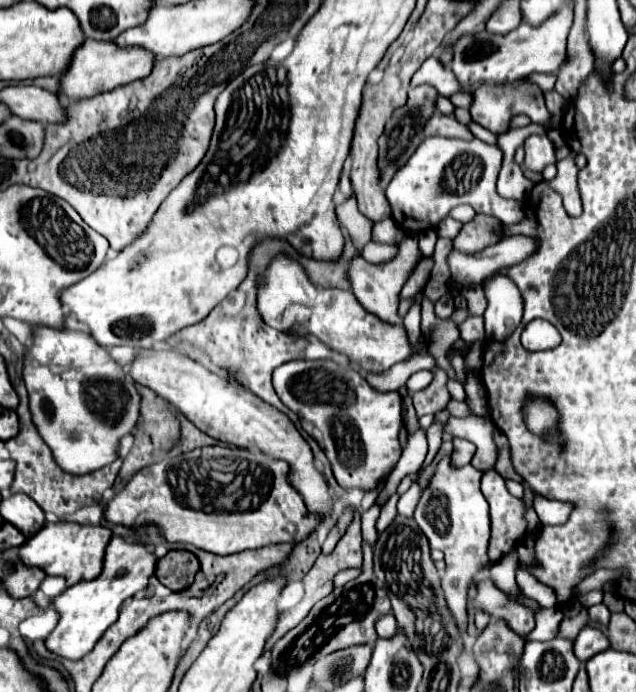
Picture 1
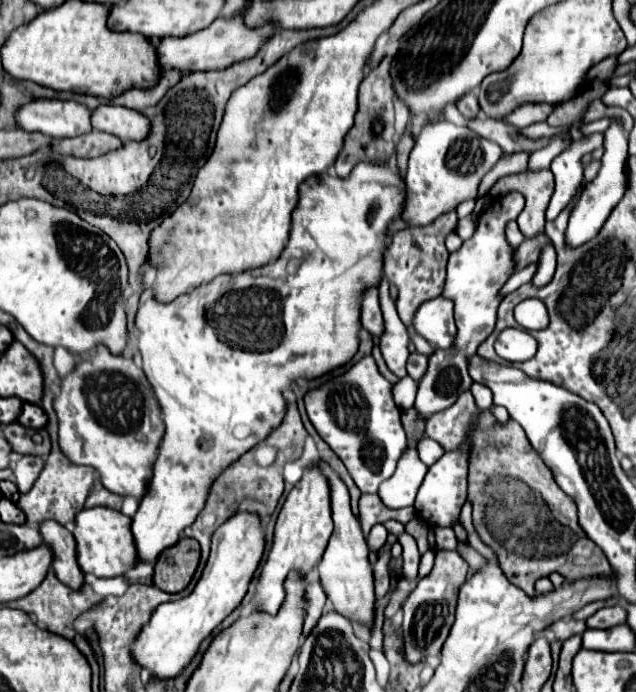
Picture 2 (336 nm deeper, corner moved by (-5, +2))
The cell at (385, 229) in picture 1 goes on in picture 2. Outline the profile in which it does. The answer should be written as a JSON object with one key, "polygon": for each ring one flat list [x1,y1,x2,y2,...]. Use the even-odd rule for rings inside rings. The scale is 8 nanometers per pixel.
{"polygon":[[382,276,380,286,380,304,382,304,382,314,384,314,384,334,380,338,380,348,382,348,382,356,390,368,390,372,394,372,398,378,404,378,406,372,406,360,410,356,410,334,408,328,402,324,400,316,396,314,396,306,394,300,388,294,388,280]]}

